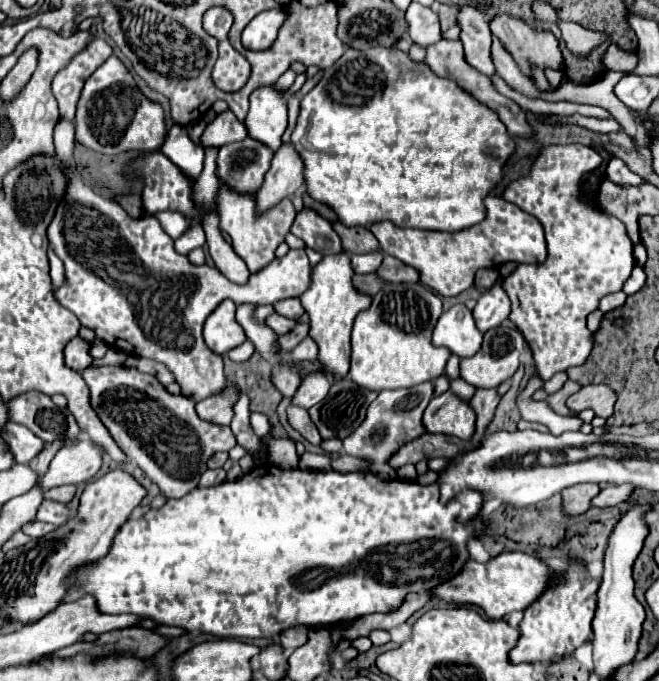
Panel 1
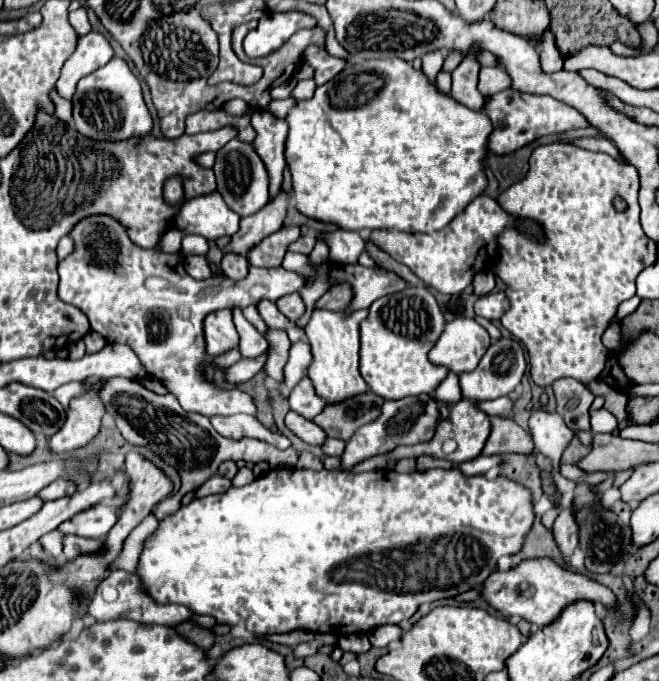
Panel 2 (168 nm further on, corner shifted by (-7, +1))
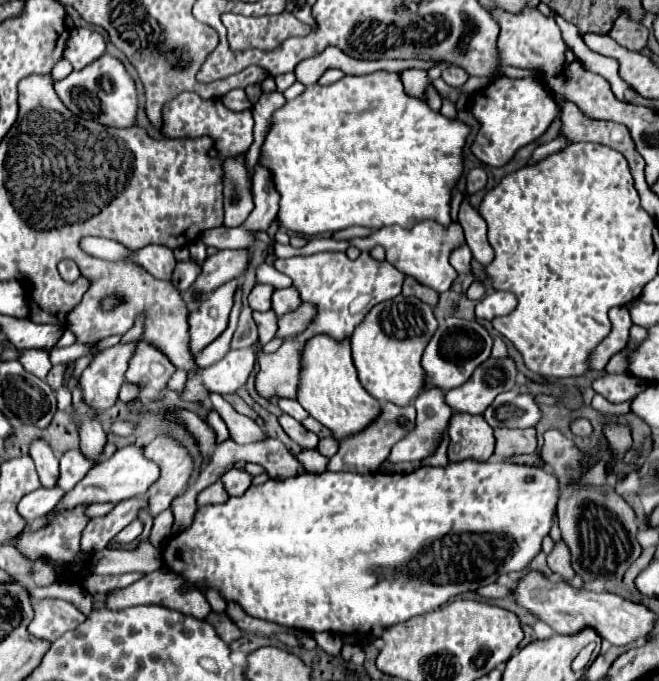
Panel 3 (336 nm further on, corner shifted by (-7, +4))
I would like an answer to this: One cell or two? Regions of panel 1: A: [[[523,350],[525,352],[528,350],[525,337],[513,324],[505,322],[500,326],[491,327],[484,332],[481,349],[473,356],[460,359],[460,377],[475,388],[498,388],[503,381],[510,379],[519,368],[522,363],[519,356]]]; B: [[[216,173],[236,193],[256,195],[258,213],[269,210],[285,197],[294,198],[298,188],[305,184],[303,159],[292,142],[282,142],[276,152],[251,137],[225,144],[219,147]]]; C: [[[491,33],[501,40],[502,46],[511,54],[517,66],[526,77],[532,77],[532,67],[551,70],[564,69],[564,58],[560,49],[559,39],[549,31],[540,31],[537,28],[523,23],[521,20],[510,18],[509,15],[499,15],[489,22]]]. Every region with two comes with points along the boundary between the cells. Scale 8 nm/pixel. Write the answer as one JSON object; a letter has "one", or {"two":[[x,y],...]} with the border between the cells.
{"A":"one","B":{"two":[[275,152],[265,173],[256,194]]},"C":"one"}

